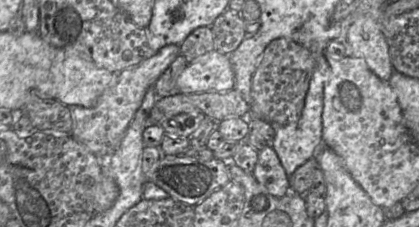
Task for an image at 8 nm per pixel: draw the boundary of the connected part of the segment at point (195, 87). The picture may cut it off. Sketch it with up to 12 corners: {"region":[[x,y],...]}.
{"region":[[213,50],[189,63],[177,93],[235,87],[229,56]]}

